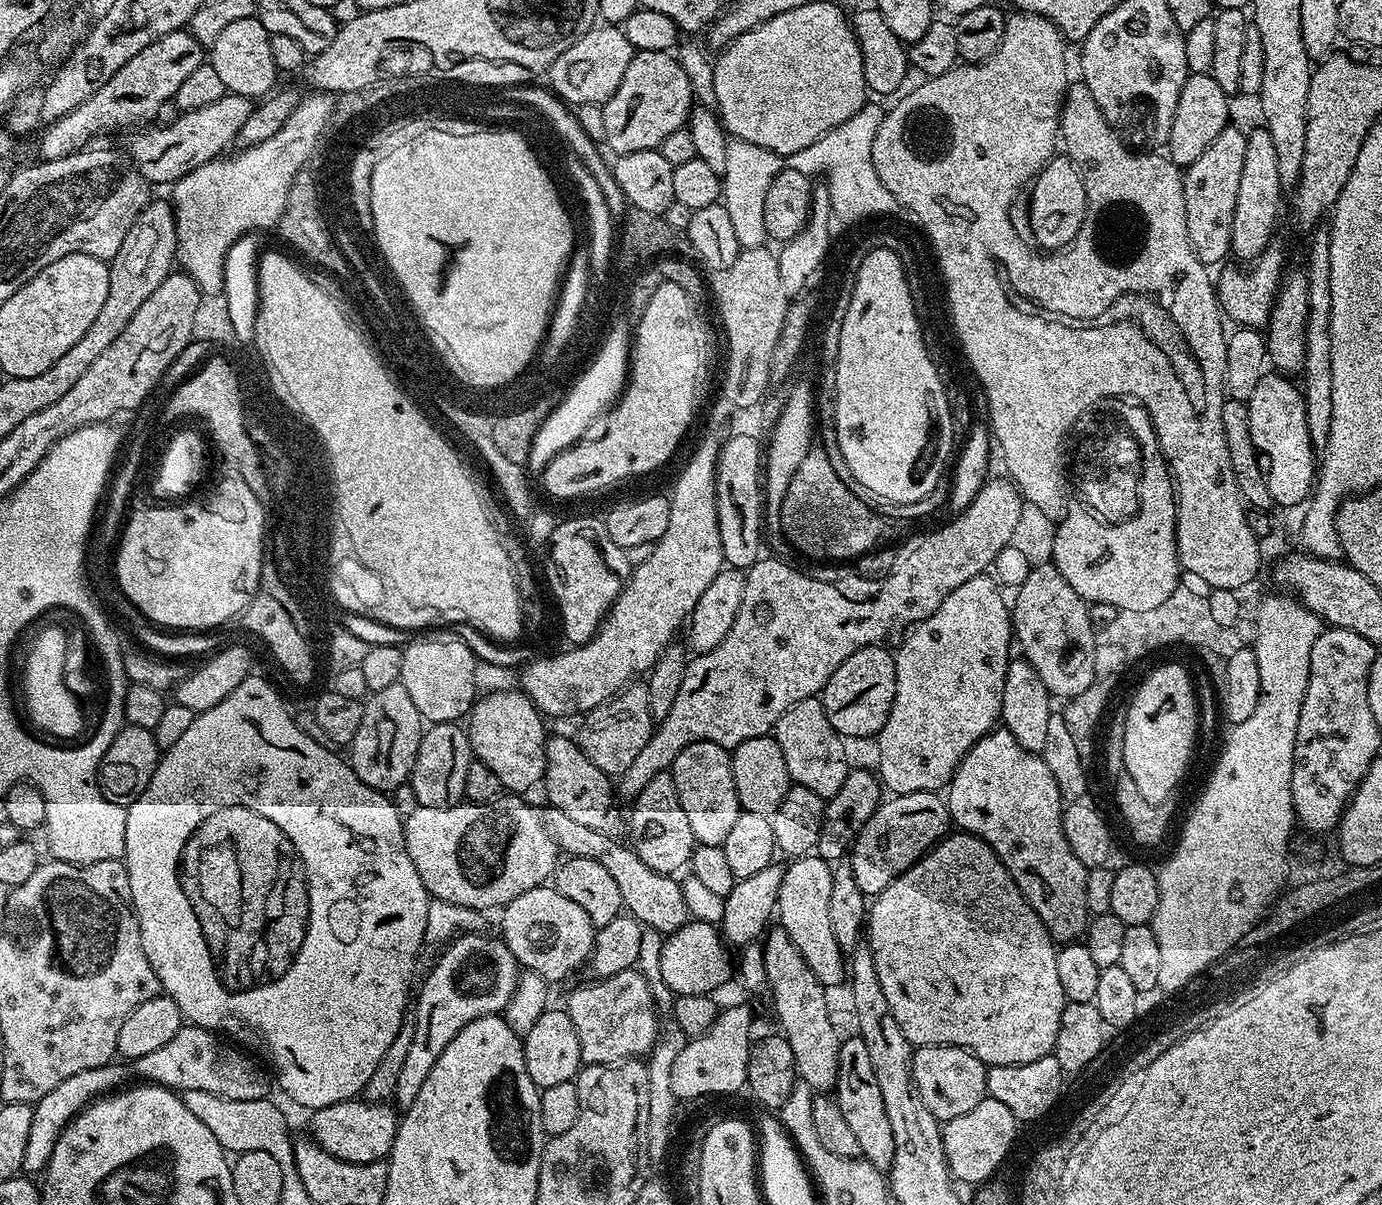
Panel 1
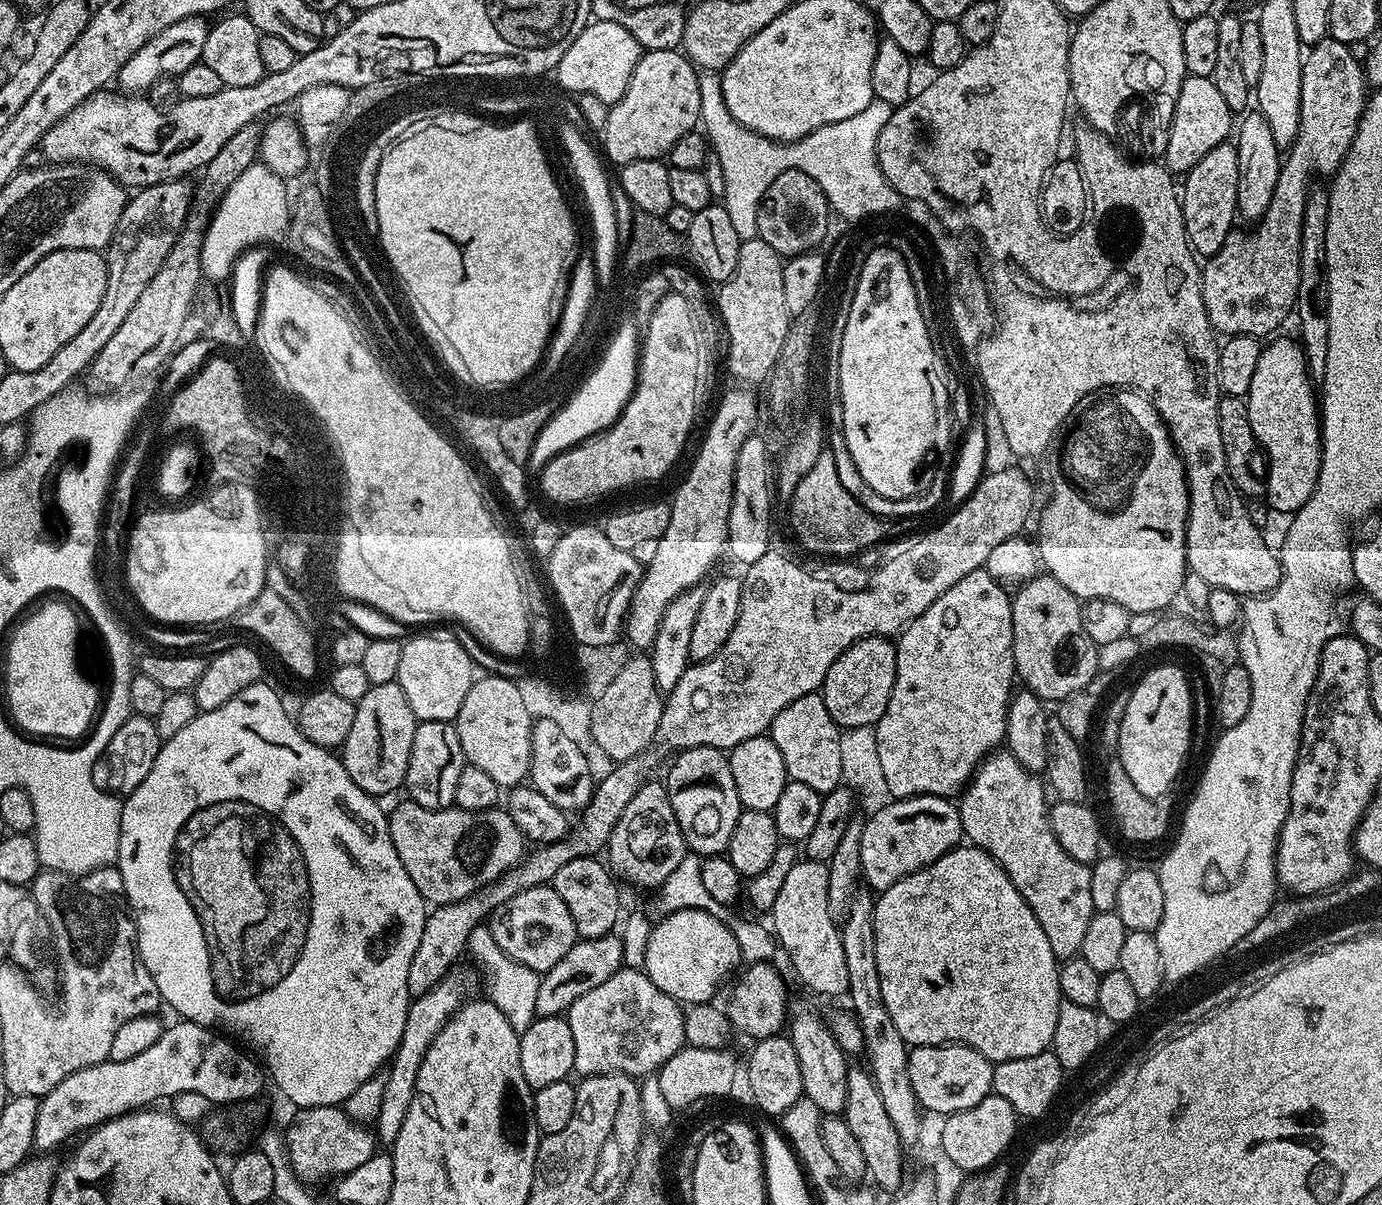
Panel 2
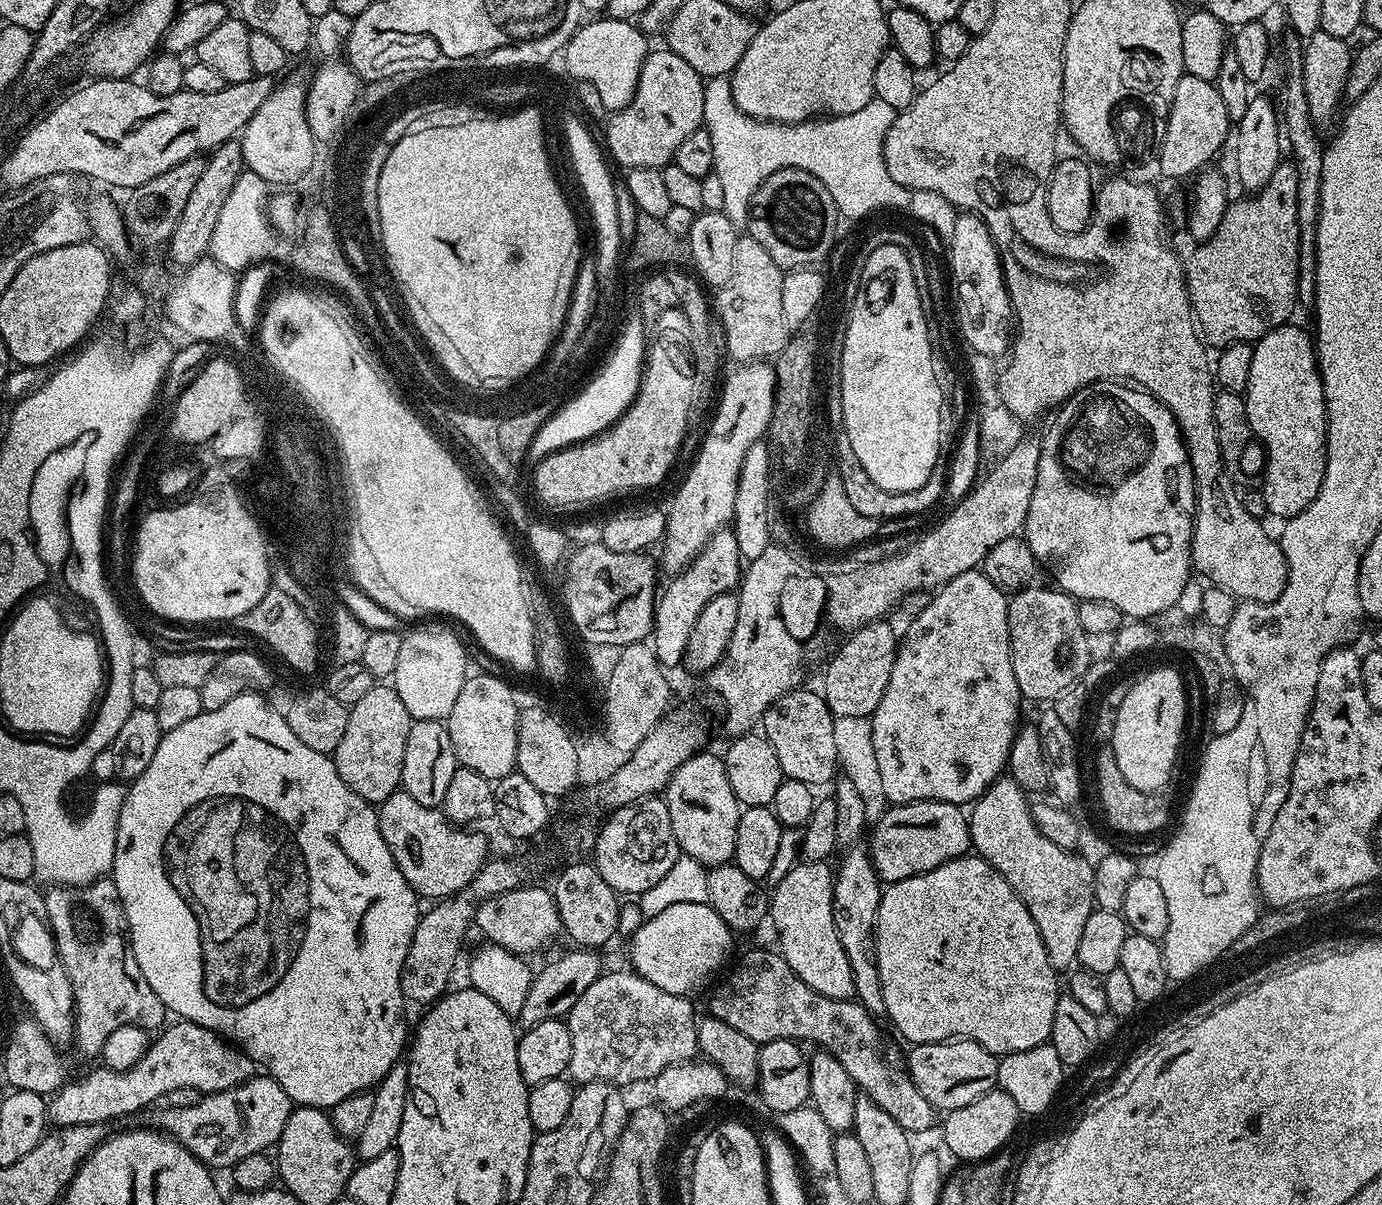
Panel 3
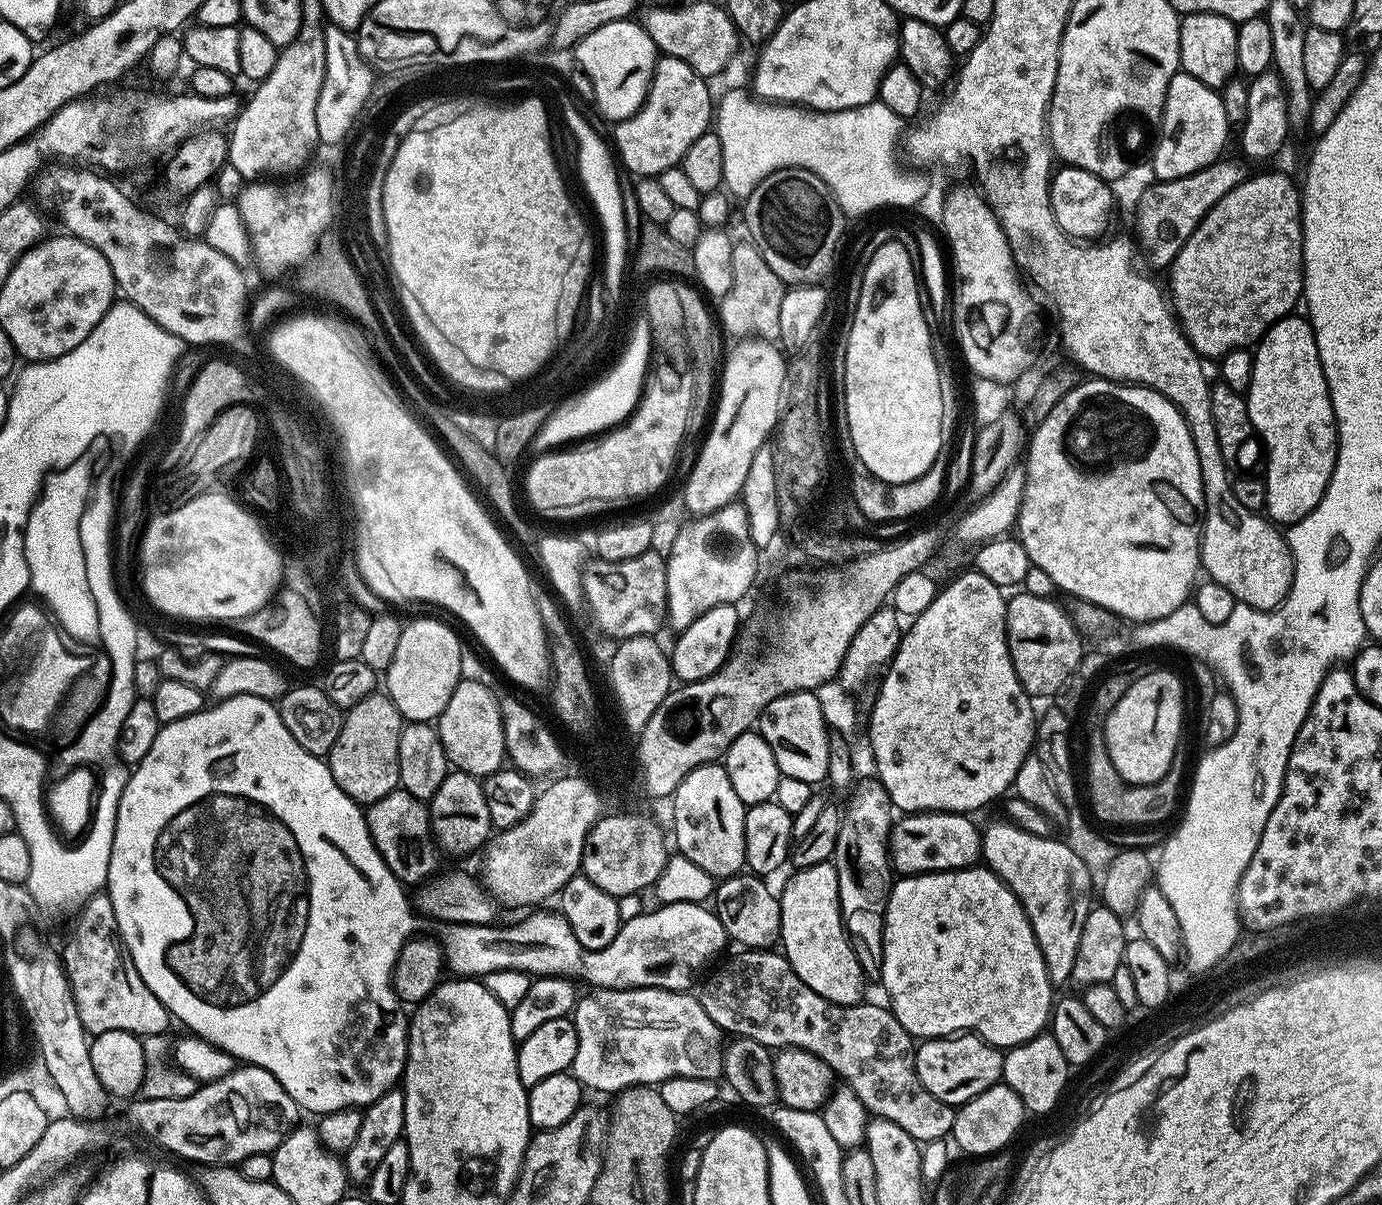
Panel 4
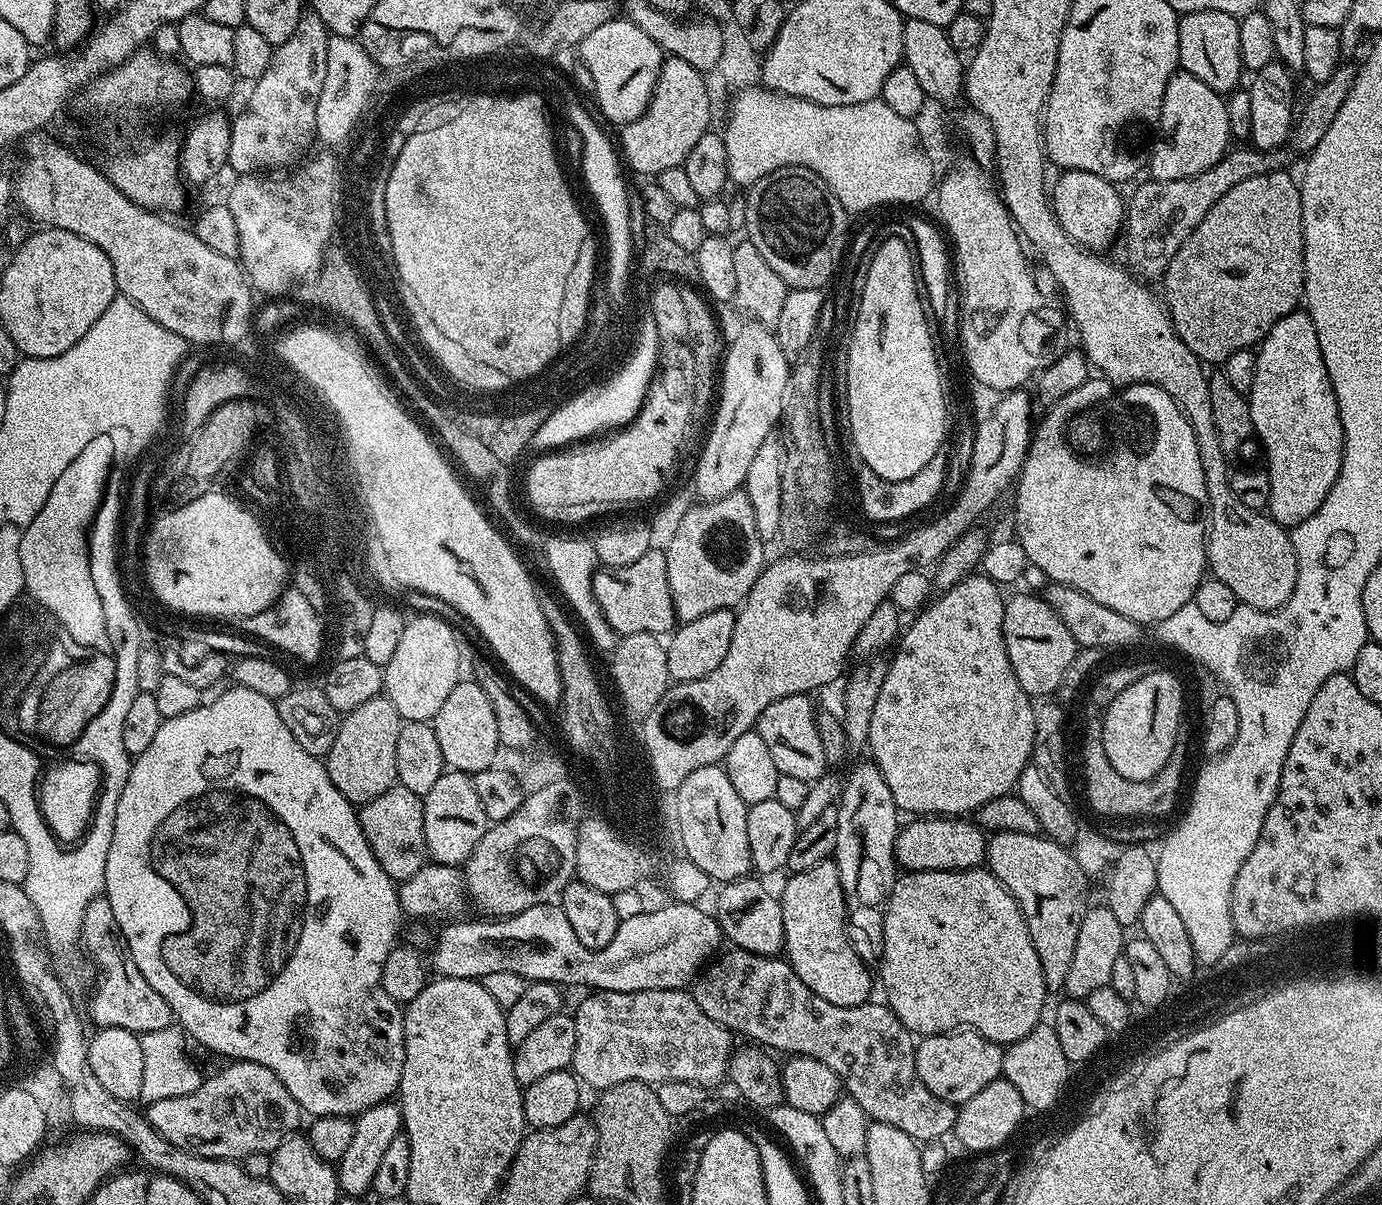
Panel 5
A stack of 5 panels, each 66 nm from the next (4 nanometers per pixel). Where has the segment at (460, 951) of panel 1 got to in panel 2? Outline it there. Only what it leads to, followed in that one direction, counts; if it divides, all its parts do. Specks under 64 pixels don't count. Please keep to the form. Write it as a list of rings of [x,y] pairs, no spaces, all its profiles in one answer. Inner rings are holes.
[[[457,966],[451,973],[434,986],[426,994],[415,997],[408,1005],[406,1030],[402,1030],[400,1044],[392,1056],[388,1068],[386,1094],[382,1101],[382,1110],[378,1110],[378,1118],[374,1125],[374,1135],[381,1145],[391,1146],[398,1138],[398,1130],[402,1130],[402,1122],[406,1122],[406,1110],[410,1110],[410,1102],[416,1093],[418,1070],[426,1052],[435,1038],[443,1030],[443,1026],[469,998],[475,997],[478,992],[478,972],[475,967]]]

